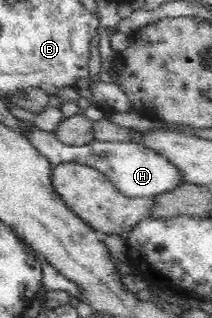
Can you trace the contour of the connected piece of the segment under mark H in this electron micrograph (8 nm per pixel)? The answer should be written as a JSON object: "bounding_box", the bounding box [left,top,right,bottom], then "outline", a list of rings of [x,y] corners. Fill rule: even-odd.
{"bounding_box":[24,127,185,198],"outline":[[[33,127],[24,136],[32,145],[46,156],[51,164],[77,163],[92,166],[103,173],[115,185],[115,188],[131,198],[154,197],[155,195],[173,190],[178,184],[185,183],[182,174],[172,162],[154,150],[143,146],[141,142],[111,142],[93,140],[81,146],[63,144],[53,134],[40,128]]]}

